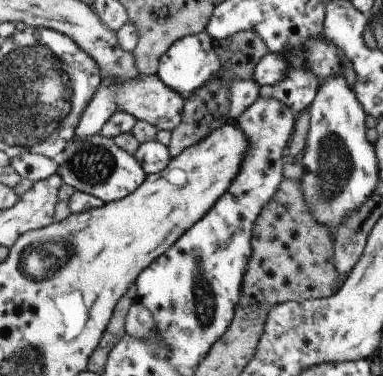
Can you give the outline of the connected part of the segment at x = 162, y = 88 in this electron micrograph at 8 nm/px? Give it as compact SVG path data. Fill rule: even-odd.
M155 73L137 76L130 80L103 78L95 95L87 104L73 138L86 138L100 133L105 122L115 112L127 112L136 120L145 120L158 130L175 129L182 121L185 98L174 89L168 88Z

